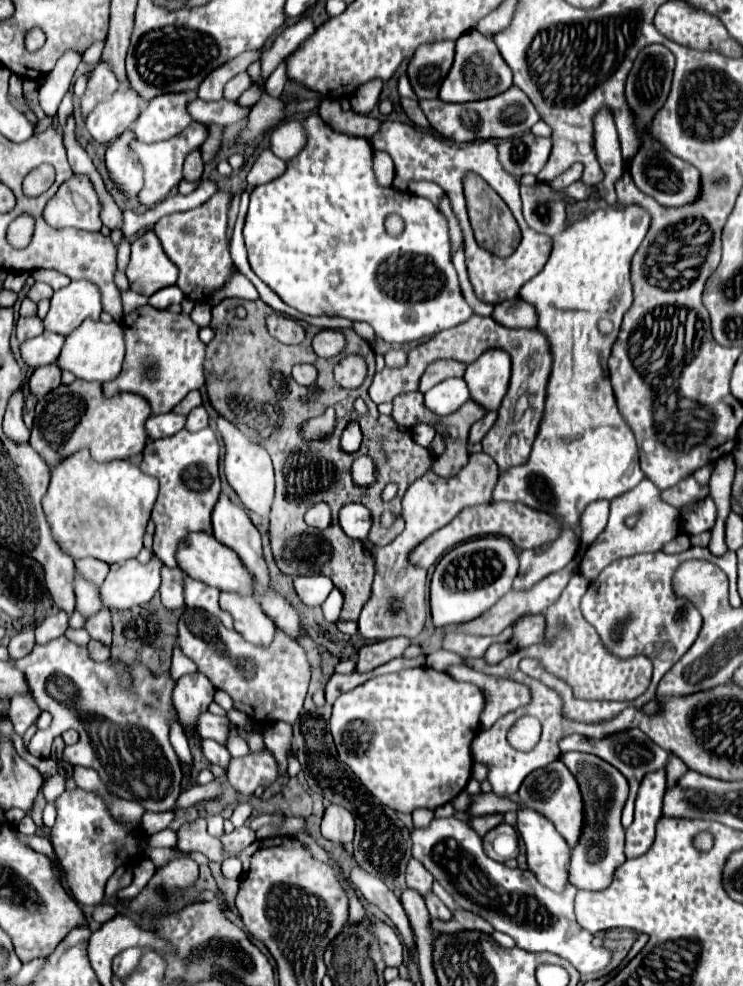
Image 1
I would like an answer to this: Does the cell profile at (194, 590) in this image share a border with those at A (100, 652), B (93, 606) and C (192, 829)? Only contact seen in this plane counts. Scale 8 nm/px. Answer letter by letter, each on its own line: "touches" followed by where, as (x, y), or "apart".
A: apart
B: apart
C: apart

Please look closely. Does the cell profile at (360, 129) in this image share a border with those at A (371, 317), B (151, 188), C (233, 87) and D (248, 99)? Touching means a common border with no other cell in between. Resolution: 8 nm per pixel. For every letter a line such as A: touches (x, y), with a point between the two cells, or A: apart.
A: touches (337, 130)
B: apart
C: apart
D: apart

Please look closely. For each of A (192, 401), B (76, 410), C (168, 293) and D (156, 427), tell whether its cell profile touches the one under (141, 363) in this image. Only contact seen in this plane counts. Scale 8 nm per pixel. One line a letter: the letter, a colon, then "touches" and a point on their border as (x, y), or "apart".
A: touches (184, 397)
B: touches (127, 391)
C: touches (156, 307)
D: touches (161, 413)

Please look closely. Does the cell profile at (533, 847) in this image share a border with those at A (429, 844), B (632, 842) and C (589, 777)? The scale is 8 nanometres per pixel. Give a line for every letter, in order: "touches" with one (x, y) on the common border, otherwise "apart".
A: touches (546, 885)
B: apart
C: touches (568, 866)

